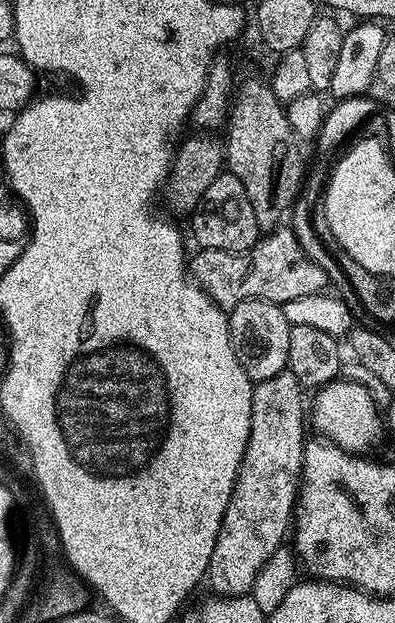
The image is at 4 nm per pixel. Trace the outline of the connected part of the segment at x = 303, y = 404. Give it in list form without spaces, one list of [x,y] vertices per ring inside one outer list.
[[[287,369],[254,386],[247,449],[227,513],[223,513],[219,537],[215,537],[215,553],[211,553],[207,572],[207,587],[209,583],[214,596],[250,594],[260,569],[290,534],[307,438],[307,399],[301,394],[301,382]]]

